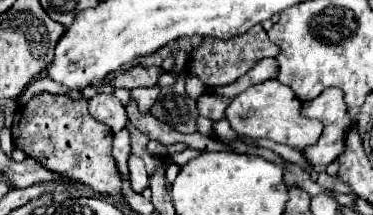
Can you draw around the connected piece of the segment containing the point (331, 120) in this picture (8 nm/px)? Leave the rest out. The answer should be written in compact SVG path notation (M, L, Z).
M331 87L315 99L303 101L301 113L309 119L319 119L323 123L323 133L319 141L305 147L301 153L305 155L311 169L327 167L343 153L343 135L351 125L347 107L343 105L343 91Z

